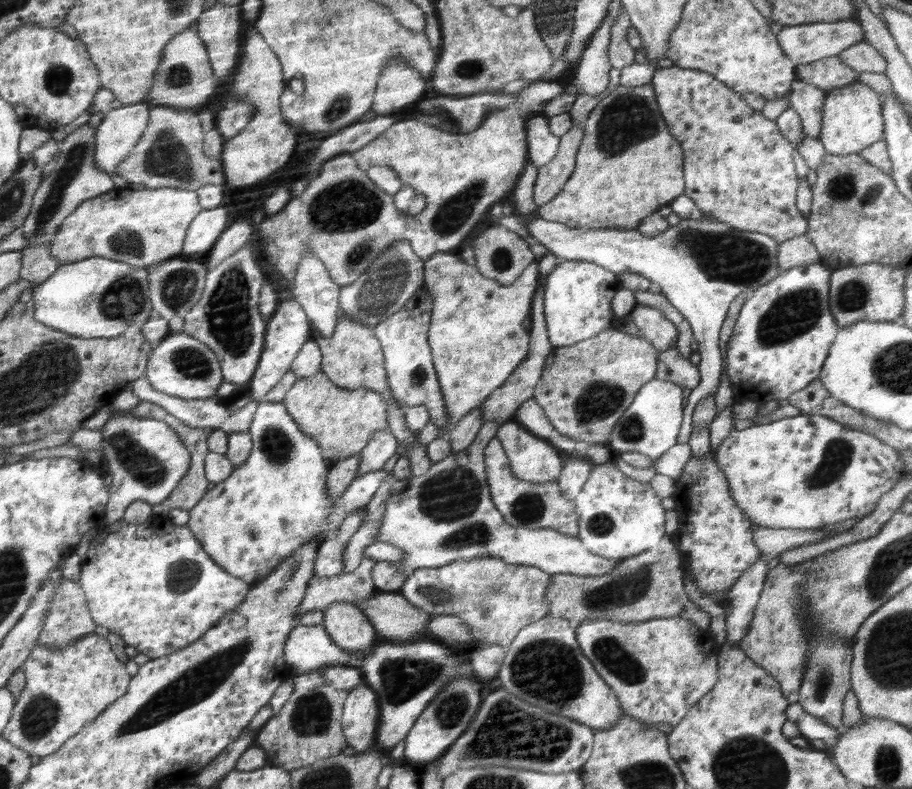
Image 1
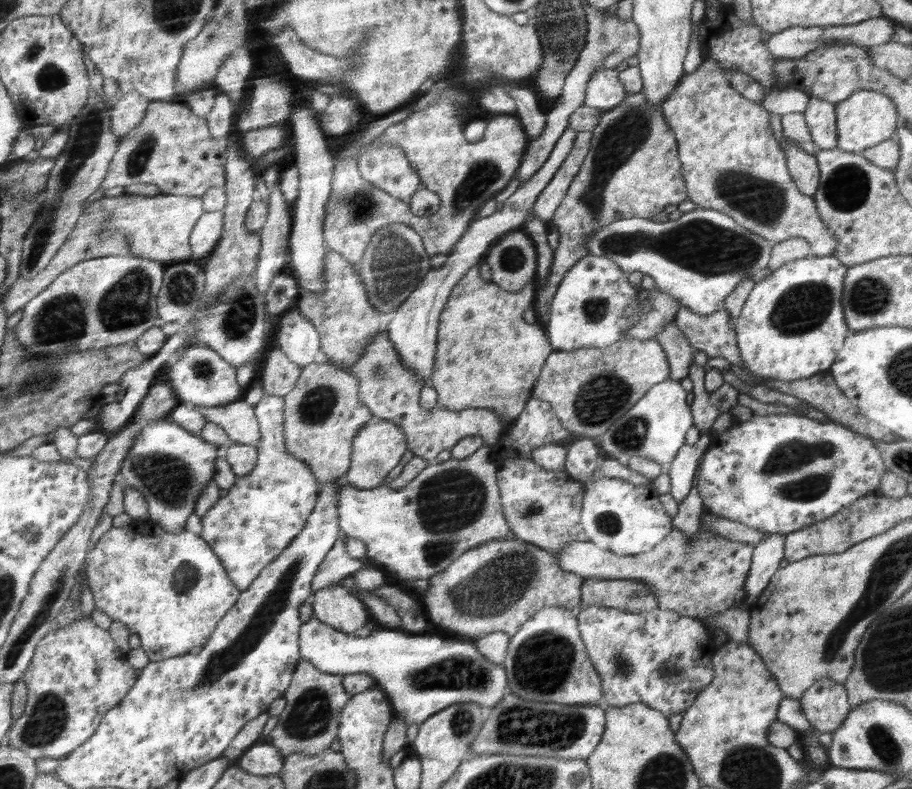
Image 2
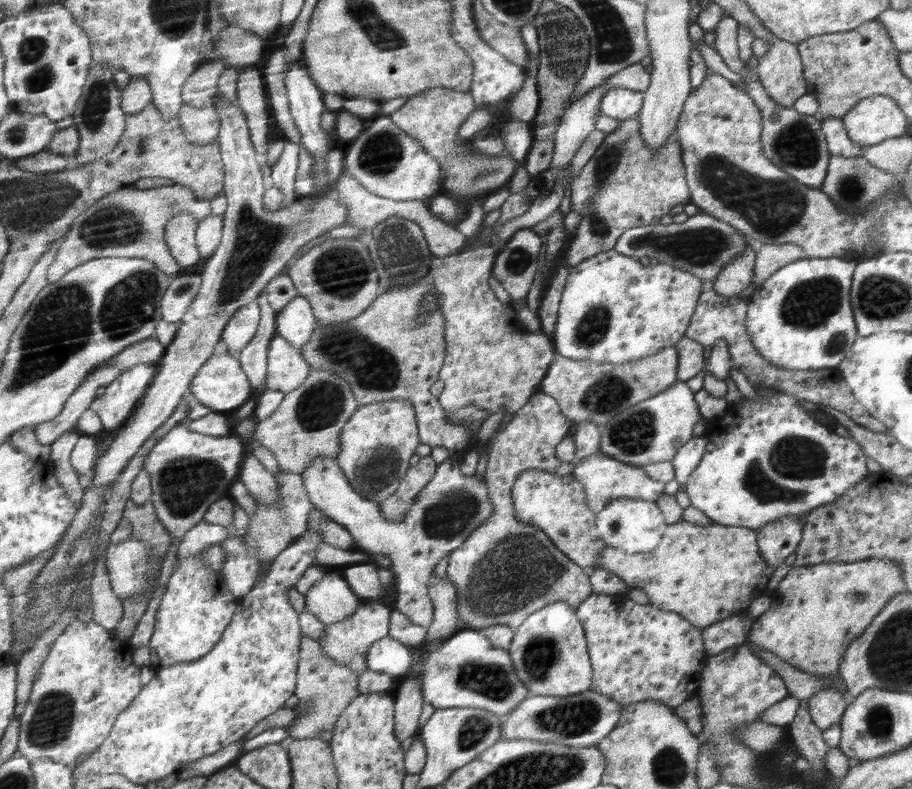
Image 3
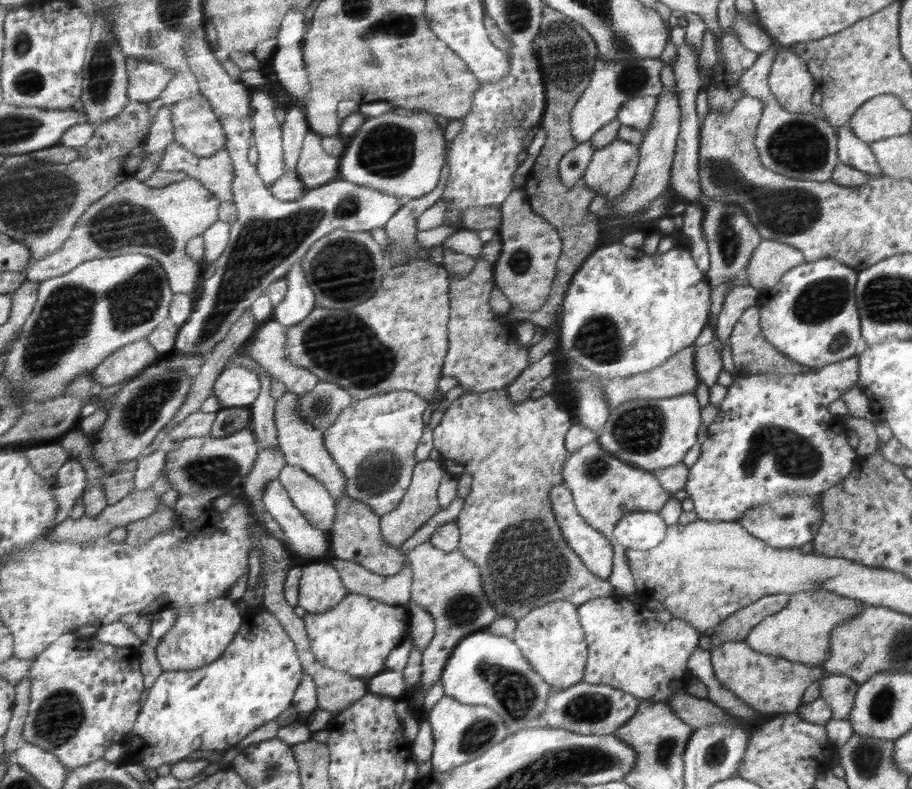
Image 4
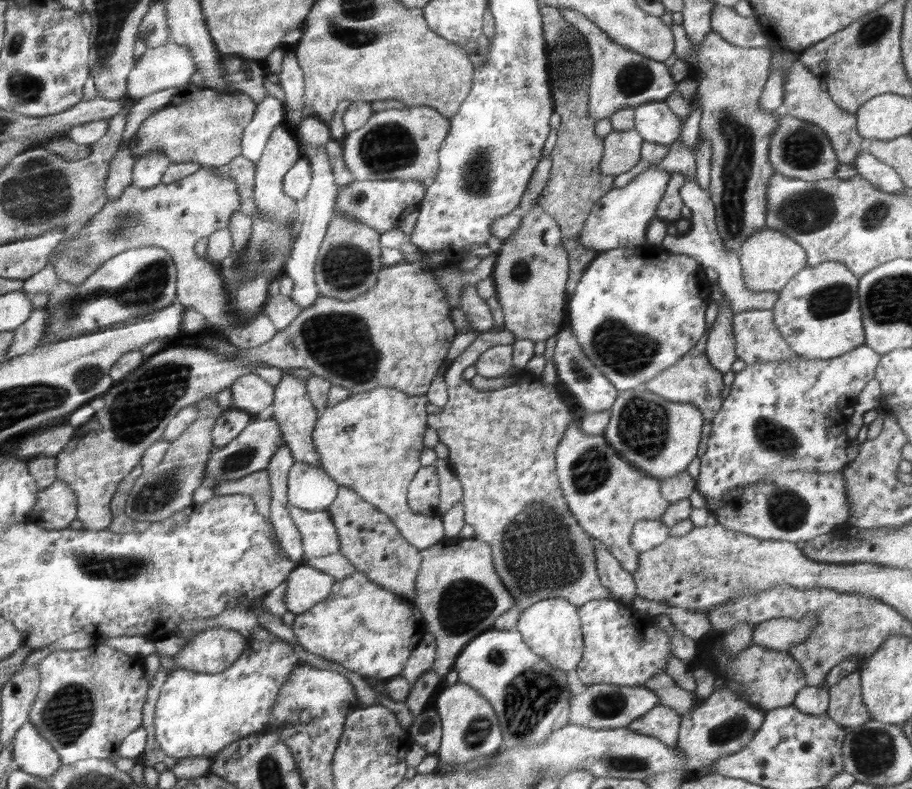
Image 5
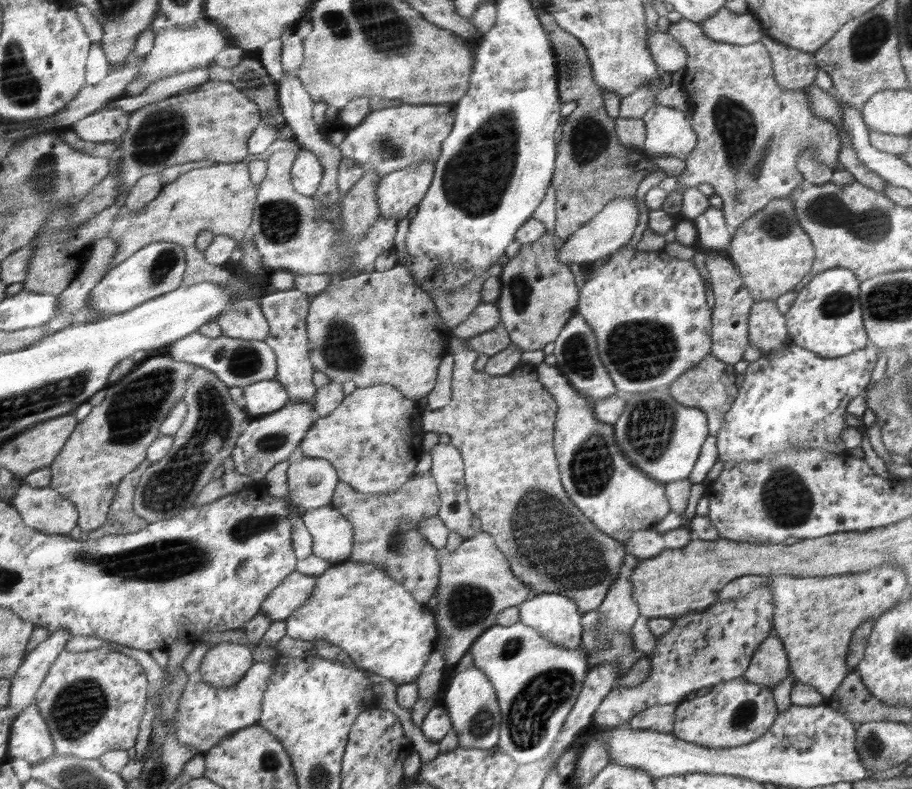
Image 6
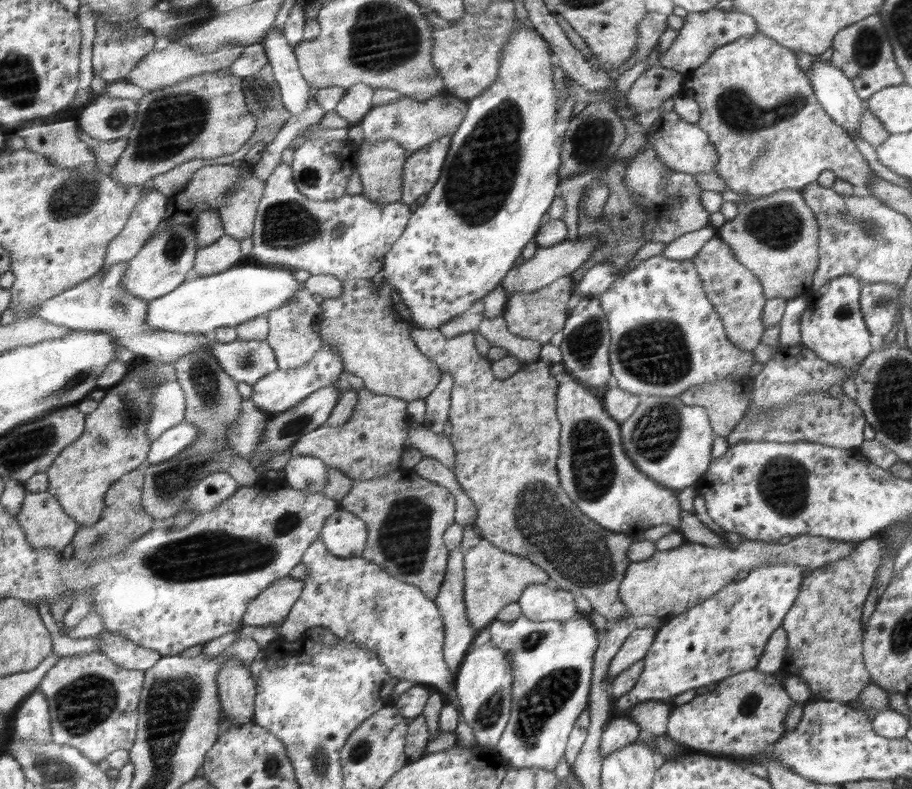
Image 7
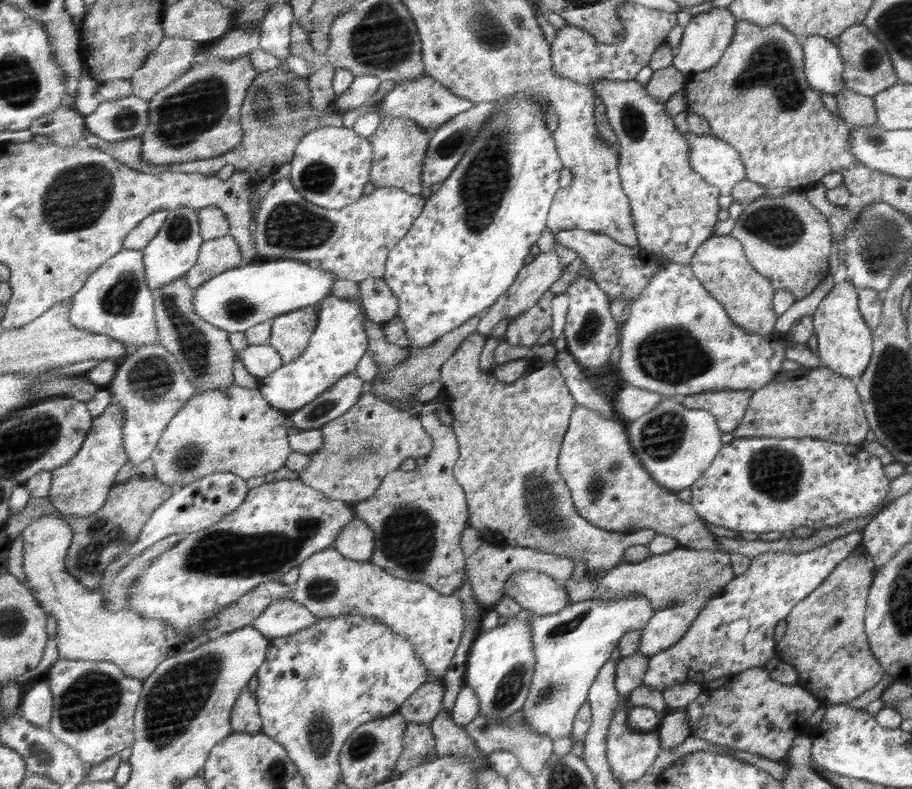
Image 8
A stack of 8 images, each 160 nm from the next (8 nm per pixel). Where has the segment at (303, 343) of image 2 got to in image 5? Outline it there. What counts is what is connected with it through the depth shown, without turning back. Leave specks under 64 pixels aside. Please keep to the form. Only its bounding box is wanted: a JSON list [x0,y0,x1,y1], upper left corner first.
[284,136,338,310]

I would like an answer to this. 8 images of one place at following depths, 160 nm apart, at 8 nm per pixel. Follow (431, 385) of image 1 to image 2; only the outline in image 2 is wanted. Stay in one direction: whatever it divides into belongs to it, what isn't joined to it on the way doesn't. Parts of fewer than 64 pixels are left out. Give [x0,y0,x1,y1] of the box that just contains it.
[383,129,578,385]

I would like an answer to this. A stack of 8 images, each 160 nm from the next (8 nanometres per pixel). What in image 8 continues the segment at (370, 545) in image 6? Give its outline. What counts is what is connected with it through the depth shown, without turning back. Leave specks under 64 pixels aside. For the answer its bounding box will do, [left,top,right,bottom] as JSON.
[353,393,470,595]

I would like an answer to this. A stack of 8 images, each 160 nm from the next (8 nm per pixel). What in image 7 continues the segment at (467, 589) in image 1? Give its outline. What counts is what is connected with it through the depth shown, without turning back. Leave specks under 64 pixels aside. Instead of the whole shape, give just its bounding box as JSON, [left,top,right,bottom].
[411,327,673,621]

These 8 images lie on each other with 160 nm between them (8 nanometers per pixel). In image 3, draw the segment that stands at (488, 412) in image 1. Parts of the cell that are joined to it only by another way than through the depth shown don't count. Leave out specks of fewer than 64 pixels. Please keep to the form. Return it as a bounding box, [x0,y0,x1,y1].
[302,115,691,456]

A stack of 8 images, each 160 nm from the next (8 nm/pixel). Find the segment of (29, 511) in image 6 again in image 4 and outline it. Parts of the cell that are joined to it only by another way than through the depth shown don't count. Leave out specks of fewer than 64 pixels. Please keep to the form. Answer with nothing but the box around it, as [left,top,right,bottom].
[55,458,91,526]

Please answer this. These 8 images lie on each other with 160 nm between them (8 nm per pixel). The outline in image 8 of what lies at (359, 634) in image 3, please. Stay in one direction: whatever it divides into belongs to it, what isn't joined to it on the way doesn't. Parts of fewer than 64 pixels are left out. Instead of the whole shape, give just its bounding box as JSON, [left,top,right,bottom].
[290,546,483,680]

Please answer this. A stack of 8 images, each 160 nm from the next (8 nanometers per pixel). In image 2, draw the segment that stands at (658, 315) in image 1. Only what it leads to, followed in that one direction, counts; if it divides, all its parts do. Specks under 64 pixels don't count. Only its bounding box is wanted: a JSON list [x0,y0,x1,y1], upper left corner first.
[656,322,696,381]

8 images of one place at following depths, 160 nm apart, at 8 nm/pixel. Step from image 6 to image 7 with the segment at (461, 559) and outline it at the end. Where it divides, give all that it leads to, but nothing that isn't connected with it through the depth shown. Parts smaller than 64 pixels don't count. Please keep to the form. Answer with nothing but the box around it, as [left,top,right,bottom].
[463,538,549,636]

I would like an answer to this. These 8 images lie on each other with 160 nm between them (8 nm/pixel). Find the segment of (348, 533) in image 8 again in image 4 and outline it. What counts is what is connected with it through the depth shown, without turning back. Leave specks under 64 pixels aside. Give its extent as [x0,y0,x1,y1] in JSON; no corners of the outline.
[262,478,330,556]

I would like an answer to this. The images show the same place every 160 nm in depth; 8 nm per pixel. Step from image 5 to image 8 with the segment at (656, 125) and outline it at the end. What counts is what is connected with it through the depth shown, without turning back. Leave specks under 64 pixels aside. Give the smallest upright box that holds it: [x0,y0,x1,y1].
[683,134,745,194]

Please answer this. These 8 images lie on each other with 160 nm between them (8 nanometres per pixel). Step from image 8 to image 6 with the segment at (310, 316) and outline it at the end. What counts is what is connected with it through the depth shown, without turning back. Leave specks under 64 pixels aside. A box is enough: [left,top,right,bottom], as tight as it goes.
[259,289,316,402]

